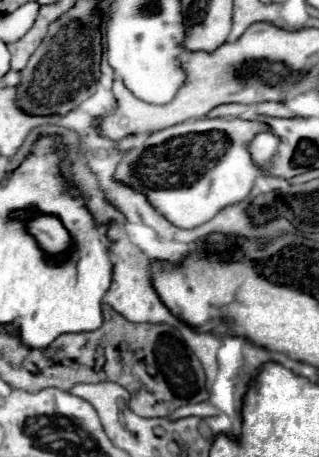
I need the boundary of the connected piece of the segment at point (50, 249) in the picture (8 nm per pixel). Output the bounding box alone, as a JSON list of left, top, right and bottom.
[16,212,70,260]

